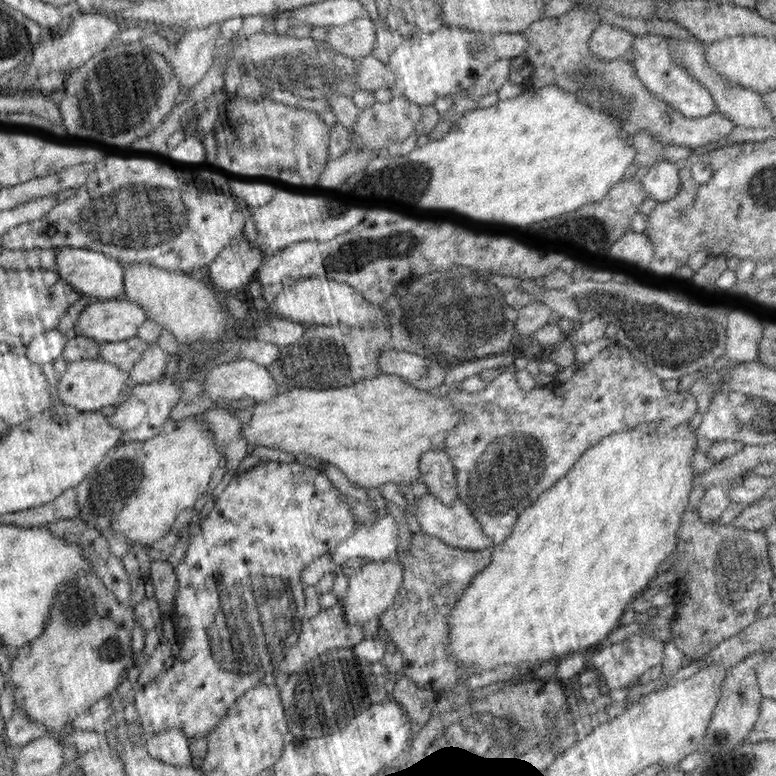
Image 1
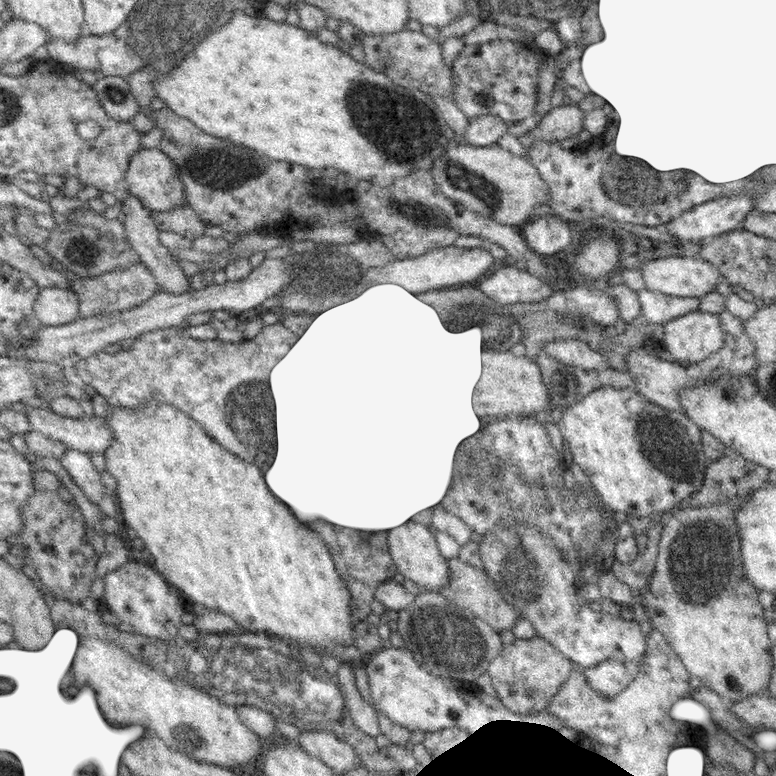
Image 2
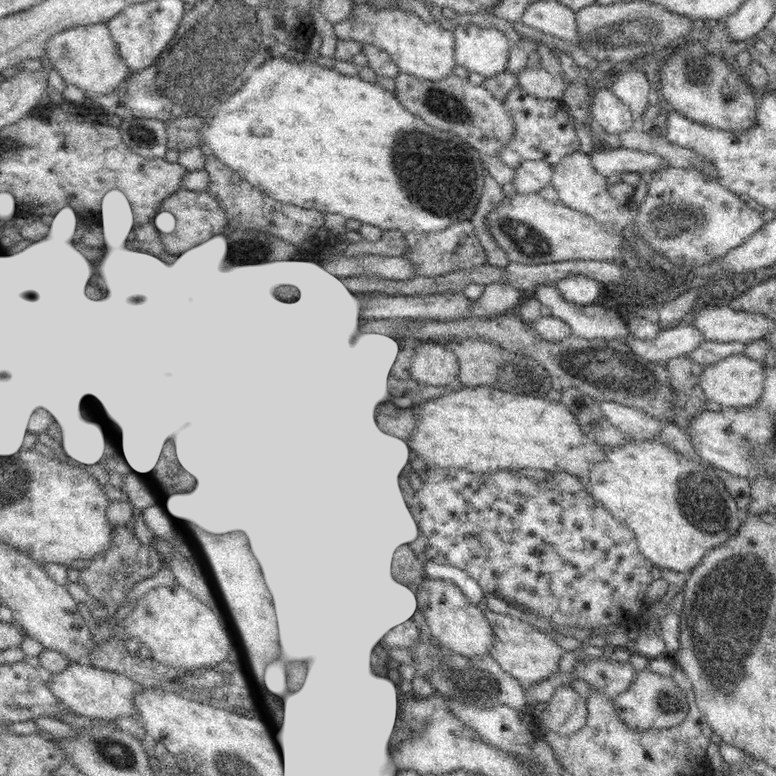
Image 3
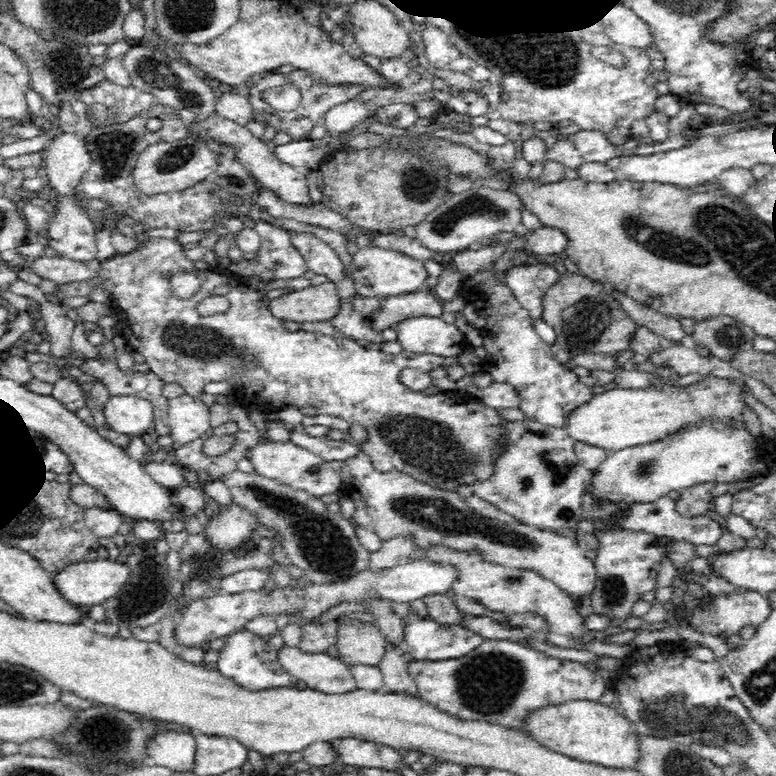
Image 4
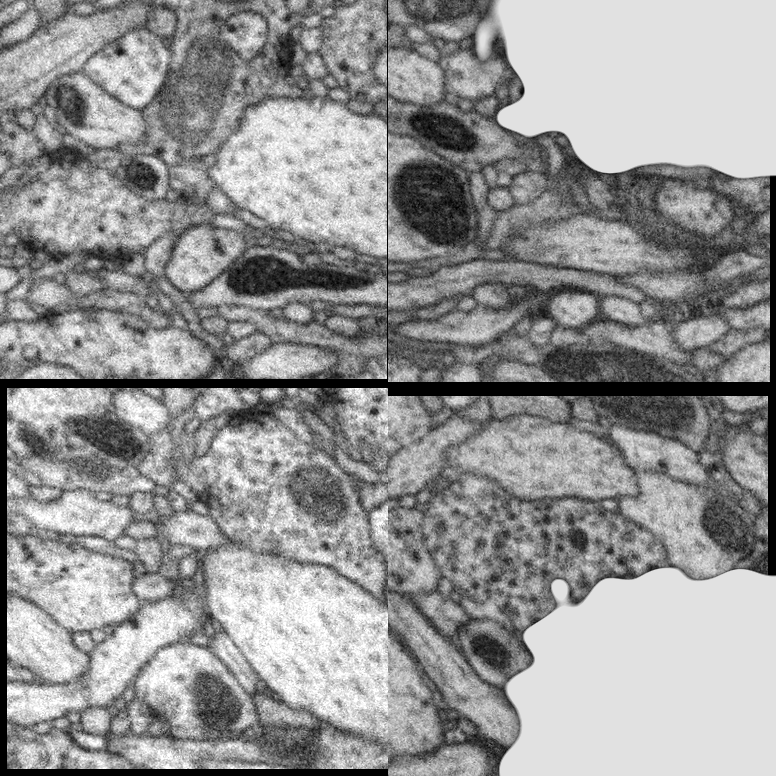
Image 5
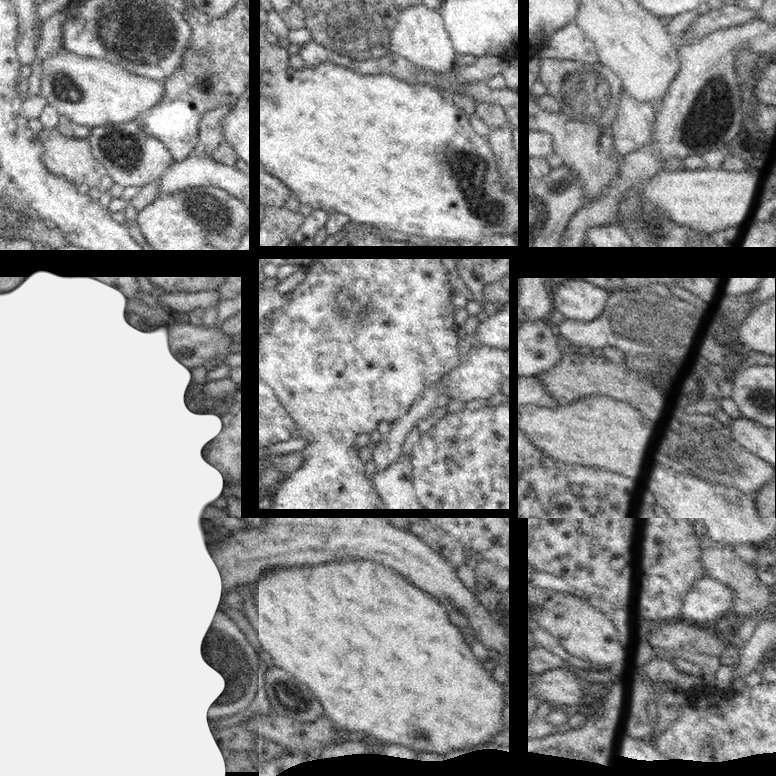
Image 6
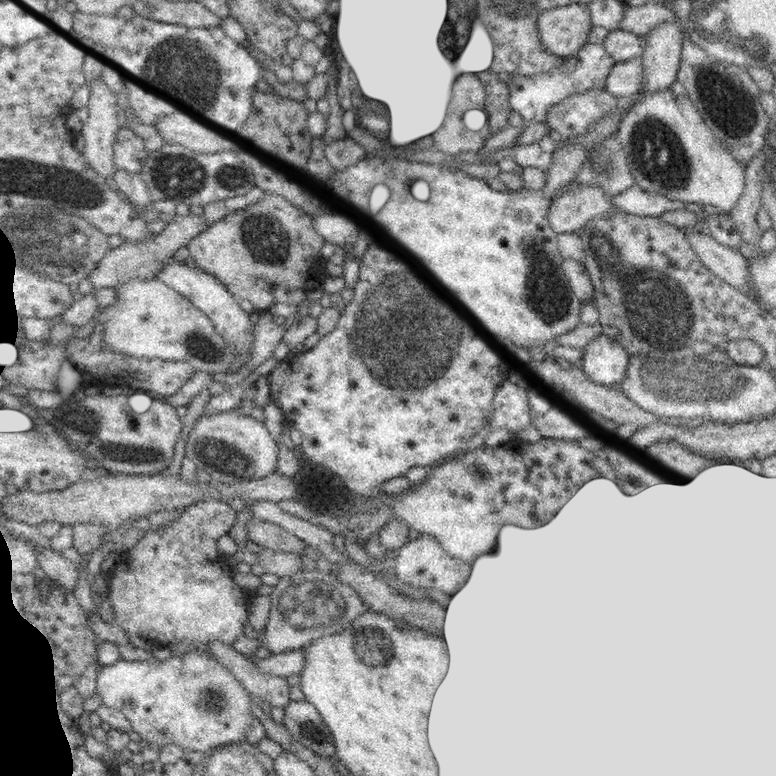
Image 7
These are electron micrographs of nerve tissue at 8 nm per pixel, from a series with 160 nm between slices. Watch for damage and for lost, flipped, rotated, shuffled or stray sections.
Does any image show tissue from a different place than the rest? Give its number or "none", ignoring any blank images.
4

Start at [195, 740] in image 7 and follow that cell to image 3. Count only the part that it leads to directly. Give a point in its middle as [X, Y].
[182, 632]

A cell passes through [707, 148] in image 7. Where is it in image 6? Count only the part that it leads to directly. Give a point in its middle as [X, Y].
[629, 41]

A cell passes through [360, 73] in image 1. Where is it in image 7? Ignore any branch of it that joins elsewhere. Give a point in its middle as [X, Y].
[532, 95]

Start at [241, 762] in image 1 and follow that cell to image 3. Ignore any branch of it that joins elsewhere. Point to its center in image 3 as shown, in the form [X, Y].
[565, 712]

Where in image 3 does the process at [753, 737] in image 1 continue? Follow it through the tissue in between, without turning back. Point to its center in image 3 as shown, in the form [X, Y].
[95, 694]

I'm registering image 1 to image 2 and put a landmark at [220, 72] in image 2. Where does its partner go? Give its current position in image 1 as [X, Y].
[553, 154]

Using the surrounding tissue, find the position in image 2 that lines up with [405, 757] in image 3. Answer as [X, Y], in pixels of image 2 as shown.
[393, 713]

